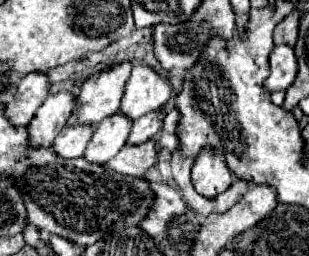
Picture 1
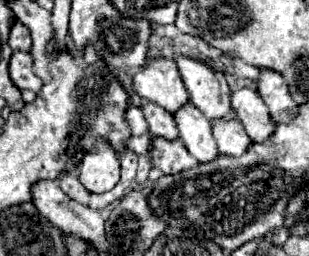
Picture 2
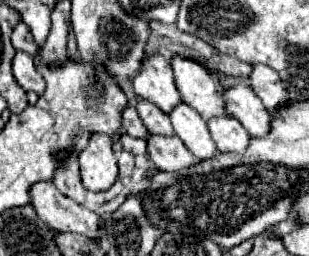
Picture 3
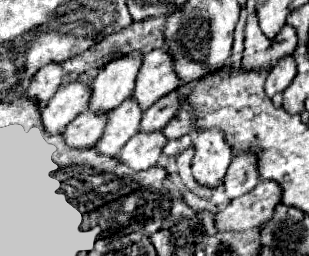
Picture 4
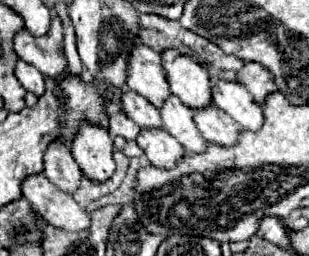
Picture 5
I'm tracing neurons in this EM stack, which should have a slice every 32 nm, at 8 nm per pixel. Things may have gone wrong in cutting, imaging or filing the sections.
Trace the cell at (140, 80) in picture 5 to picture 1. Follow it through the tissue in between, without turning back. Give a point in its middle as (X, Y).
(145, 92)

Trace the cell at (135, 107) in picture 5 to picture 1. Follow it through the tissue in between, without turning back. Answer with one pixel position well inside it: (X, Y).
(147, 127)

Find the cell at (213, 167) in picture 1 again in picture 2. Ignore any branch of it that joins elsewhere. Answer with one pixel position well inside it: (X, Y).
(99, 174)

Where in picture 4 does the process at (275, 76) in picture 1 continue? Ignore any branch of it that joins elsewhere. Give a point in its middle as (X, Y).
(280, 79)

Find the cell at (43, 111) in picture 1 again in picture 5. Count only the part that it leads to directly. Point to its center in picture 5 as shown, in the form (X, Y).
(232, 98)

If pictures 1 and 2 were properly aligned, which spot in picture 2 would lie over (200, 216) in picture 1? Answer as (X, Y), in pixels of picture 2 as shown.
(106, 213)

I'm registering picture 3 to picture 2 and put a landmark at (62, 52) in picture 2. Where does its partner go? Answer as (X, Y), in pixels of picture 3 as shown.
(66, 52)

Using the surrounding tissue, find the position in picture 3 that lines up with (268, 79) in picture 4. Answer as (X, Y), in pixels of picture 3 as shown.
(40, 79)

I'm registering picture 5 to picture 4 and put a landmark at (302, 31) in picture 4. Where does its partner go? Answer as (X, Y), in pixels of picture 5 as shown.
(7, 33)

